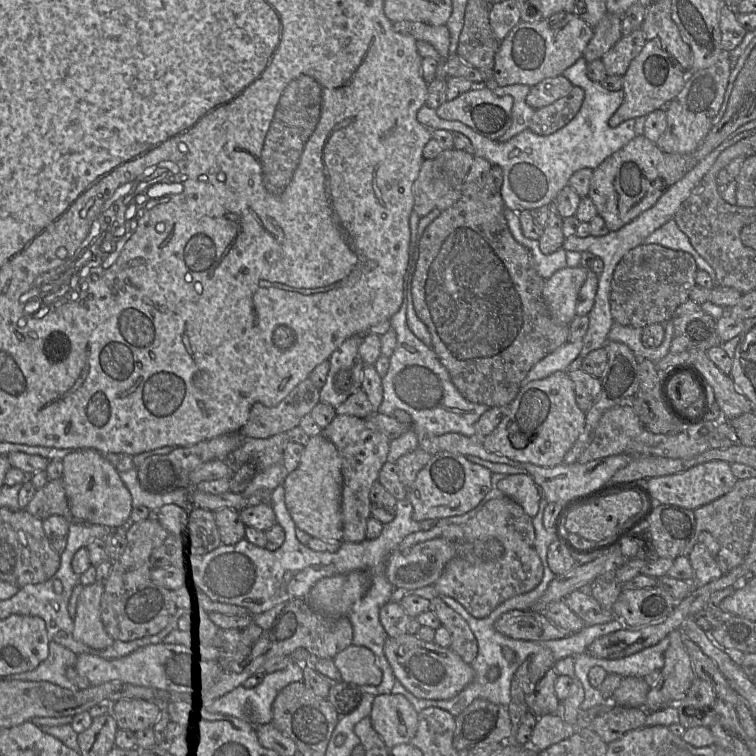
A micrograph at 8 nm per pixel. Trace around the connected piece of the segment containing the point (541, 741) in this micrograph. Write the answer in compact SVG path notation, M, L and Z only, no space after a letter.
M556 714L537 717L537 723L530 738L530 745L538 752L570 736L577 727L565 722Z

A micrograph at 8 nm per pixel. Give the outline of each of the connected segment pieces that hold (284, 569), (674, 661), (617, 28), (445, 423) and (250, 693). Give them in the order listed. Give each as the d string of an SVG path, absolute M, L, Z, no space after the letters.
M279 485L271 492L270 504L275 513L276 523L279 524L285 532L285 540L278 549L271 551L266 547L259 547L248 541L246 538L243 538L239 542L230 545L222 544L213 550L185 550L179 552L186 553L193 572L199 581L205 582L221 595L241 599L240 601L236 600L235 605L246 608L252 615L265 612L292 598L306 598L311 589L310 586L323 577L343 574L360 569L368 569L376 574L384 574L384 563L386 557L398 549L399 544L404 538L421 530L419 522L413 519L413 506L411 502L404 499L397 501L395 506L395 518L392 522L383 525L382 533L377 539L365 539L360 543L342 541L339 550L336 552L315 551L303 545L297 539L297 528L286 507L284 495L283 485Z
M681 629L672 631L669 638L670 645L665 652L665 663L661 669L662 679L650 689L643 707L647 712L659 711L672 701L681 700L696 678Z
M606 13L594 28L594 35L586 46L583 59L591 63L602 57L623 37L621 33L623 15Z
M406 305L390 319L396 333L397 344L391 357L387 374L382 377L383 402L378 412L393 416L393 412L403 410L411 416L411 428L390 441L388 462L395 463L403 455L418 448L419 437L459 433L467 437L480 437L475 425L481 415L490 407L466 400L453 384L448 370L441 363L432 347L417 338L407 325Z
M292 661L284 669L264 674L262 680L255 687L245 688L240 685L224 695L206 698L206 705L209 708L216 709L216 711L233 715L253 725L260 725L272 721L272 704L278 693L288 684L299 681L303 681L302 664Z

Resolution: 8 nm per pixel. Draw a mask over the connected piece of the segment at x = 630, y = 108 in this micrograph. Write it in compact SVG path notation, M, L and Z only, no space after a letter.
M647 40L640 54L632 60L622 76L624 100L609 119L611 127L617 127L624 121L646 117L651 112L664 108L683 89L686 74L678 62L666 52L659 40Z

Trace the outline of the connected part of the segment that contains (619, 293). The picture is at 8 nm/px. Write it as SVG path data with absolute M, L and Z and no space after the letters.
M642 244L630 250L619 261L613 273L610 309L615 324L645 327L667 322L677 307L690 299L698 269L689 253L659 244Z

